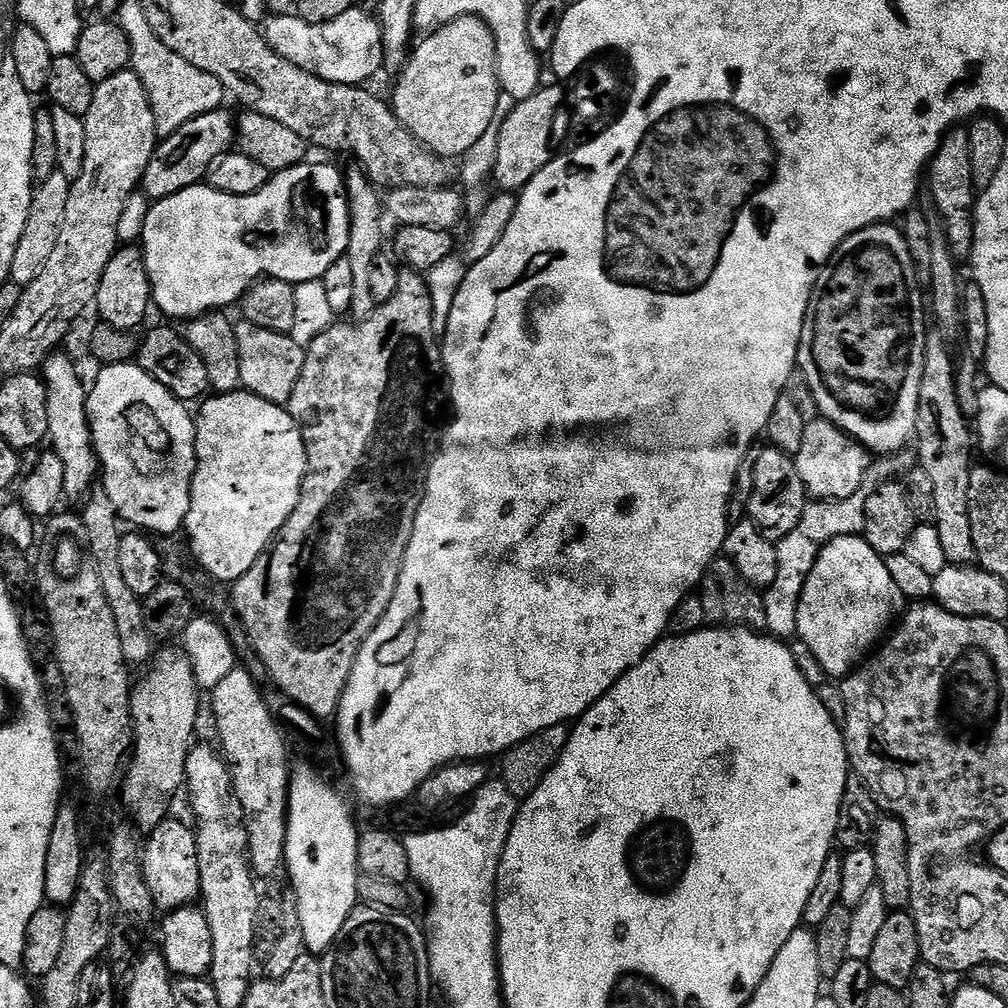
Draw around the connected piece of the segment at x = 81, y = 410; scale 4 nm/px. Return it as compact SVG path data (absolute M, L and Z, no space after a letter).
M53 354L42 365L42 379L48 391L48 440L51 451L58 454L60 459L60 481L64 487L63 495L79 501L87 497L94 481L98 476L98 461L92 447L92 432L88 429L88 408L86 405L86 388L80 385L80 376L76 373L76 364L68 356Z

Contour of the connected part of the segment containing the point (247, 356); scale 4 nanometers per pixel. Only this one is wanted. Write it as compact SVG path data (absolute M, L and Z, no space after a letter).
M245 319L236 324L236 337L240 388L245 392L254 393L258 398L266 398L266 402L287 405L298 382L298 374L302 374L306 348L294 342L289 333L266 330Z

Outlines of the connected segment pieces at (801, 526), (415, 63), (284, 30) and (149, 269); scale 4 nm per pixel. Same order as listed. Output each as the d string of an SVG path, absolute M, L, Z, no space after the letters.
M855 492L845 500L826 500L809 503L804 509L802 518L786 538L776 544L778 554L778 575L774 582L763 593L764 609L766 610L766 629L777 638L796 636L798 626L798 606L802 598L802 590L806 586L806 578L810 570L814 570L814 562L818 554L829 542L839 536L855 536L864 530L864 507L868 492Z
M463 16L450 21L437 32L427 33L424 40L411 49L408 63L395 77L396 89L390 95L393 112L398 122L418 138L432 153L441 158L462 157L478 138L482 137L490 120L501 92L496 77L496 43L486 21L479 16Z
M351 8L346 14L338 14L338 18L321 24L311 24L295 14L276 14L263 25L264 39L286 62L326 82L360 86L376 71L379 73L384 62L379 19L362 8Z
M305 162L298 166L290 166L286 170L275 173L254 194L235 196L234 194L222 194L218 190L209 188L203 183L195 184L193 188L183 188L178 194L174 194L165 200L157 200L149 207L148 217L144 223L144 234L142 237L142 251L144 254L144 265L146 274L150 278L152 287L152 302L155 311L169 316L172 320L183 322L193 320L196 316L205 316L208 312L217 310L228 310L244 299L244 293L261 278L269 280L281 280L290 285L305 284L311 280L323 280L326 270L338 262L340 256L348 251L350 242L350 210L348 209L348 195L344 189L344 177L341 169L336 169L332 164L311 164Z

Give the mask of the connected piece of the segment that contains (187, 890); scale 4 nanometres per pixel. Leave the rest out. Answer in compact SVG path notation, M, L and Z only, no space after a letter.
M169 818L147 833L142 844L144 881L152 895L153 905L164 908L165 913L173 912L193 903L200 896L200 875L198 874L198 850L196 834L180 820Z

